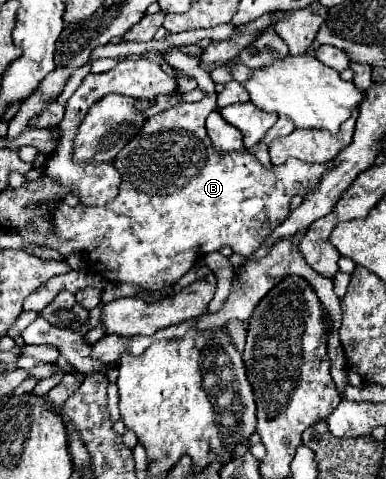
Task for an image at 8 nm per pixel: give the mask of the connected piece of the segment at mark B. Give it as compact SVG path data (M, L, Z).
M168 47L164 55L172 69L196 79L198 87L208 91L208 97L198 103L184 103L178 109L166 109L146 121L142 133L138 133L138 137L134 137L130 145L126 145L126 149L122 149L122 153L118 153L112 161L122 173L120 193L114 201L102 207L86 207L80 203L70 207L60 201L42 201L36 209L50 221L52 231L48 235L34 233L28 227L18 231L18 235L30 245L54 249L64 259L76 251L84 253L92 271L112 283L138 283L150 291L176 283L194 265L194 261L212 251L220 251L222 247L230 247L242 257L252 253L258 241L262 241L266 233L290 215L290 199L294 195L304 197L310 189L314 189L318 177L330 169L330 165L306 165L302 161L288 161L286 165L266 169L248 151L234 153L234 157L218 155L206 133L206 117L216 109L216 93L210 73L200 67L200 57L182 51L182 47Z

